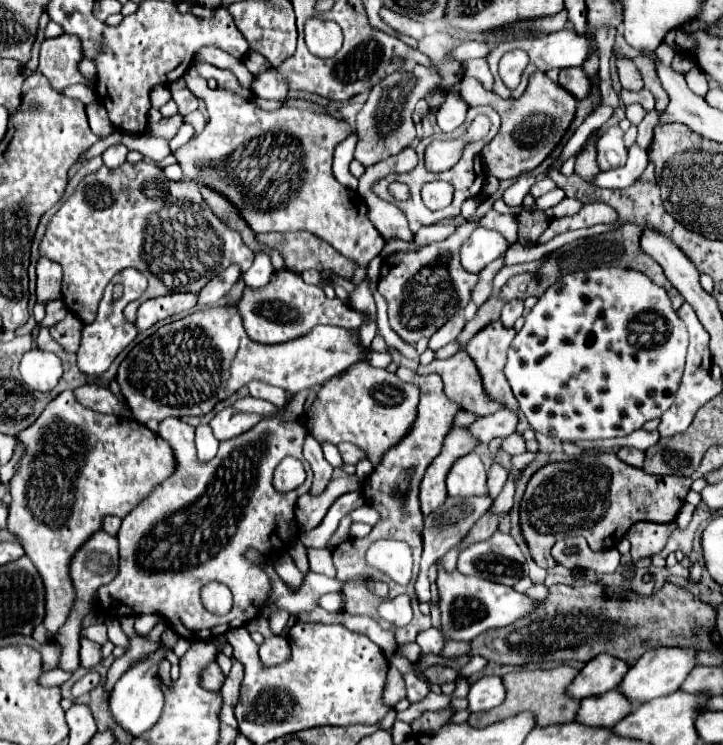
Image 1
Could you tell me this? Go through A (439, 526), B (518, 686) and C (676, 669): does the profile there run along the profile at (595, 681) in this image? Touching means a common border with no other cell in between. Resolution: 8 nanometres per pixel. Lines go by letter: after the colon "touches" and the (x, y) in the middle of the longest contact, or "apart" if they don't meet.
A: apart
B: touches (569, 685)
C: touches (623, 677)

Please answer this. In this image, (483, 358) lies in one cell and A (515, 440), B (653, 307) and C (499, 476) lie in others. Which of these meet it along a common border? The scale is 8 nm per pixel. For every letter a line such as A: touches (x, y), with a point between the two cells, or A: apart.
A: apart
B: touches (505, 373)
C: apart

